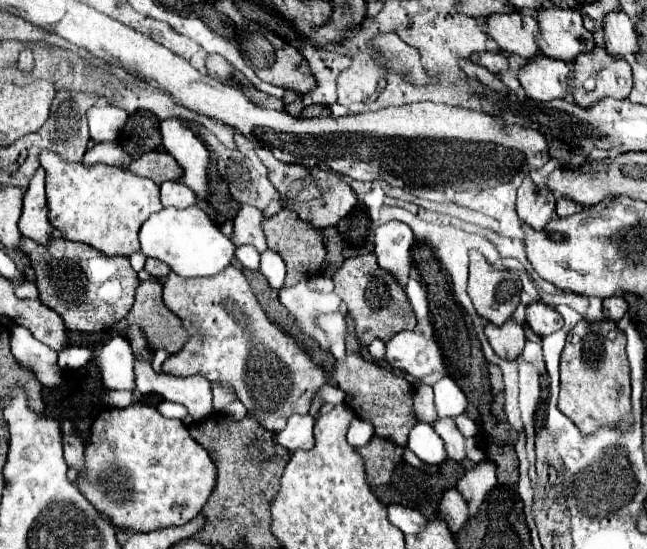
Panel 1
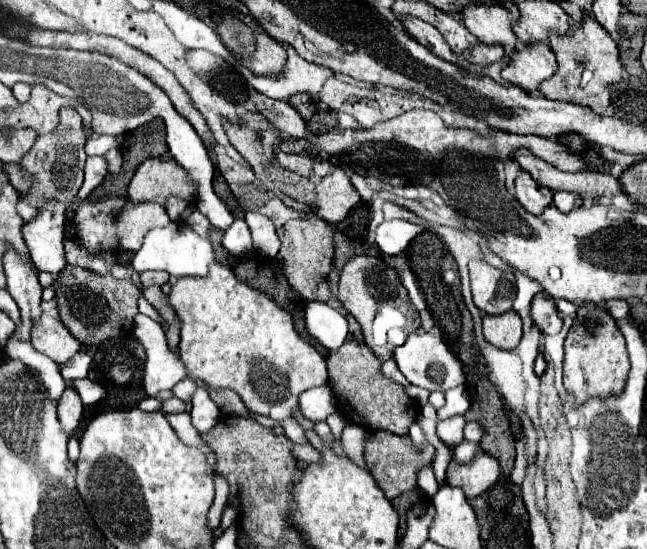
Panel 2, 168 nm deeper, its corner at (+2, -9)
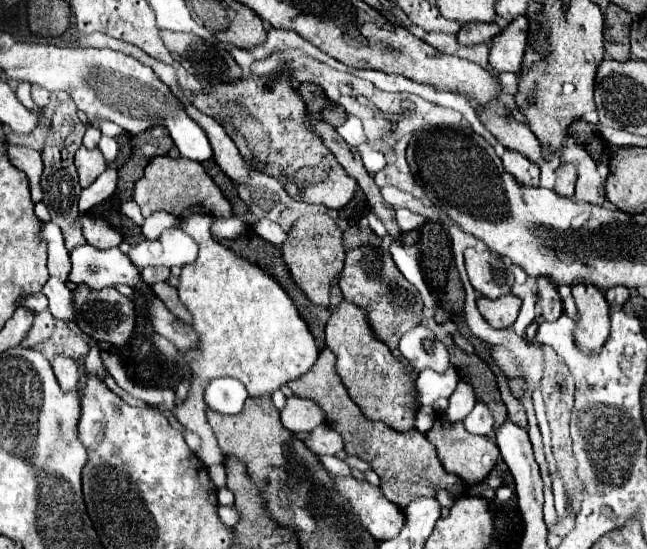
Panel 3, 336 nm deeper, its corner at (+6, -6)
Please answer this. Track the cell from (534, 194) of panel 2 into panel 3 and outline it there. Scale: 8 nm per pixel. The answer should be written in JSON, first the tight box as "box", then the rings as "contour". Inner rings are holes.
{"box":[502,151,540,187],"contour":[[[506,151],[502,157],[504,169],[524,187],[538,187],[540,185],[540,169],[528,161],[526,157],[522,157],[516,151]]]}

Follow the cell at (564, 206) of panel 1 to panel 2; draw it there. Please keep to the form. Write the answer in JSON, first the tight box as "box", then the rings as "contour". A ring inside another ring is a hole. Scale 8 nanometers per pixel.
{"box":[552,192,582,212],"contour":[[[554,192],[554,198],[552,198],[552,204],[556,208],[560,208],[562,212],[570,212],[572,208],[578,208],[582,206],[582,198],[574,192]]]}

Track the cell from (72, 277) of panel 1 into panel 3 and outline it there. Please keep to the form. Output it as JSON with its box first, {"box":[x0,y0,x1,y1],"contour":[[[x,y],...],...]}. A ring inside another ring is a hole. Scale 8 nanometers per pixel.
{"box":[74,285,134,345],"contour":[[[76,285],[74,291],[74,309],[76,309],[76,325],[82,333],[86,333],[96,343],[124,345],[134,331],[134,303],[120,295],[114,287],[106,289],[88,289],[88,285]]]}

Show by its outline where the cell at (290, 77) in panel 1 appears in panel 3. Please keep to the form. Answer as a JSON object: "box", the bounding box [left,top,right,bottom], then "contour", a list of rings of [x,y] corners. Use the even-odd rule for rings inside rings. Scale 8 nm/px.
{"box":[216,1,268,49],"contour":[[[228,1],[226,9],[228,9],[228,17],[230,17],[232,25],[228,31],[216,33],[218,41],[236,45],[242,49],[252,49],[266,41],[268,31],[264,27],[262,19],[252,9],[248,9],[242,3],[236,3],[236,1]]]}

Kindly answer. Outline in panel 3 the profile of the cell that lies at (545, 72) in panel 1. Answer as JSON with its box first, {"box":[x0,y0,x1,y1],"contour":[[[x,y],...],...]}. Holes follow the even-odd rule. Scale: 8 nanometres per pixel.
{"box":[490,17,528,73],"contour":[[[518,17],[498,37],[492,39],[490,65],[494,67],[494,71],[520,73],[526,43],[528,43],[528,19]]]}

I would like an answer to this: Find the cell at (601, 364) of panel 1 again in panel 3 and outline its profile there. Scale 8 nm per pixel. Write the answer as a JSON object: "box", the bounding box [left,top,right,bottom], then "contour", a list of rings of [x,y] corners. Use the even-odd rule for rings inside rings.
{"box":[572,285,610,353],"contour":[[[572,285],[572,297],[578,307],[574,329],[576,347],[582,353],[600,353],[610,337],[610,313],[604,293],[592,285]]]}

